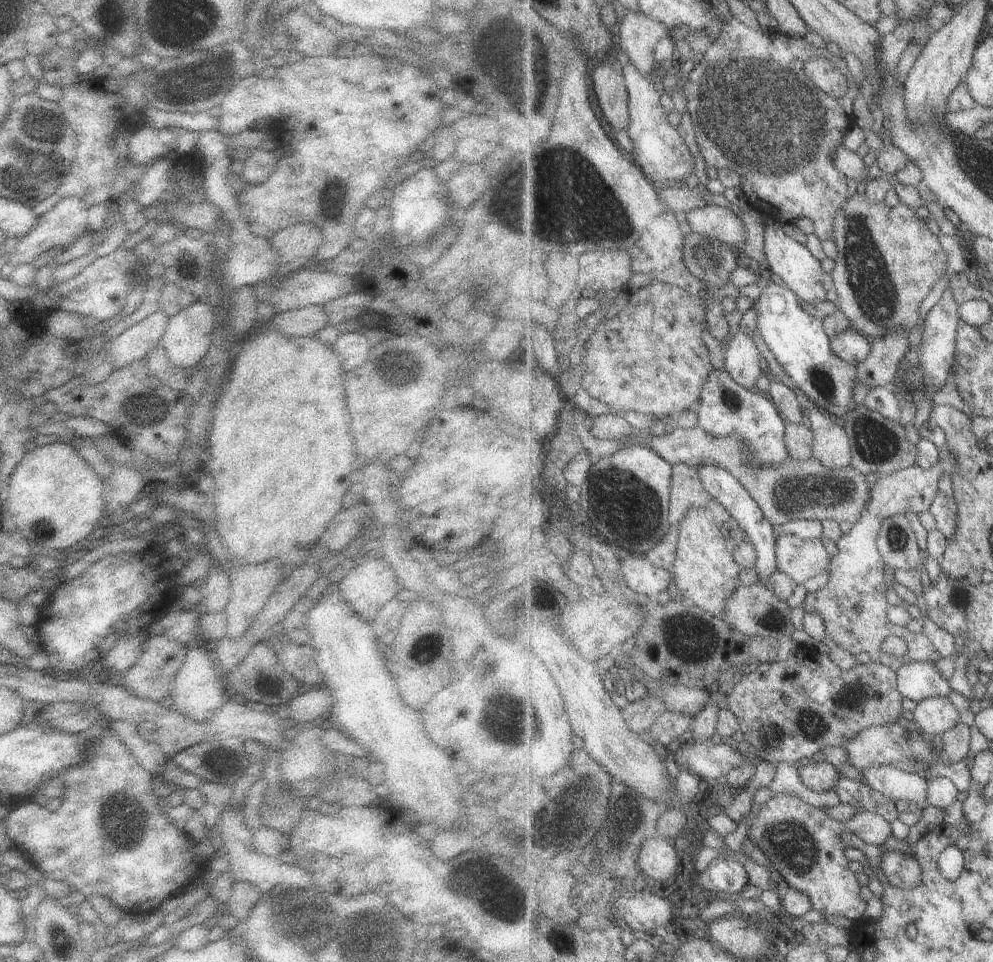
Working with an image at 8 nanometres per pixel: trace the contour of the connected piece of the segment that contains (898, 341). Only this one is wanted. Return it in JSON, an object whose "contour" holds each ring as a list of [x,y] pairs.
{"contour":[[[903,330],[874,340],[869,357],[855,366],[857,383],[871,389],[890,385],[898,374],[899,363],[910,352],[909,346],[909,334]]]}

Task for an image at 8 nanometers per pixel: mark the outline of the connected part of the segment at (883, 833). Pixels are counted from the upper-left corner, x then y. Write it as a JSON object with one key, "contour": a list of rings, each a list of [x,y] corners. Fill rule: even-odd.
{"contour":[[[858,809],[853,818],[841,822],[846,833],[855,834],[861,841],[869,845],[875,845],[879,849],[893,836],[891,824],[883,818],[870,811]]]}

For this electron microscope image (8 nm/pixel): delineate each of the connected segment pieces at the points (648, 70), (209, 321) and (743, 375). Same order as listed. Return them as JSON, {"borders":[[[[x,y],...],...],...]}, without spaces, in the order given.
{"borders":[[[[628,10],[616,33],[621,50],[628,54],[630,61],[646,76],[651,78],[651,74],[656,70],[658,64],[654,57],[657,45],[665,36],[670,36],[671,28],[646,16],[642,11]]],[[[207,302],[189,304],[173,314],[159,340],[159,346],[165,352],[169,364],[179,370],[196,369],[209,350],[211,330],[215,322],[215,310]]],[[[755,304],[742,316],[741,324],[734,336],[726,340],[724,369],[741,386],[755,388],[757,380],[765,376],[761,371],[761,357],[757,340],[751,338],[758,325],[758,310]]]]}

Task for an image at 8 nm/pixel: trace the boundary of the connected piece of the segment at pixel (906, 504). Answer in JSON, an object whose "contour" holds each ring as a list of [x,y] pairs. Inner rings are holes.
{"contour":[[[941,447],[939,460],[935,466],[921,468],[915,464],[910,468],[899,470],[891,475],[878,476],[872,485],[872,499],[865,508],[861,520],[854,524],[850,532],[836,542],[837,555],[832,558],[828,568],[829,580],[819,591],[807,594],[802,606],[809,614],[817,614],[824,623],[824,634],[837,647],[856,655],[865,652],[870,660],[898,672],[905,664],[913,662],[936,662],[942,657],[933,646],[933,642],[923,633],[915,633],[907,627],[893,625],[887,618],[890,605],[887,602],[888,584],[885,580],[885,560],[877,549],[877,536],[881,524],[891,516],[910,511],[921,515],[930,511],[933,500],[939,495],[937,484],[943,476],[952,479],[957,470],[957,456],[949,448]],[[887,636],[897,636],[907,642],[907,654],[897,658],[883,650],[883,642]]]}

